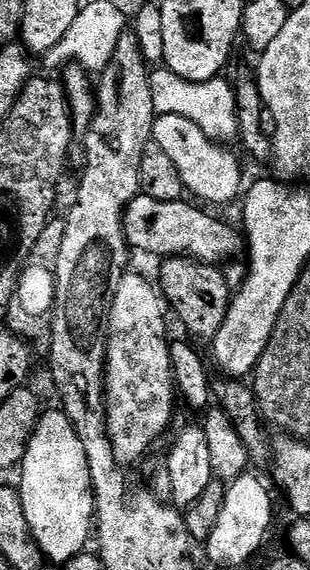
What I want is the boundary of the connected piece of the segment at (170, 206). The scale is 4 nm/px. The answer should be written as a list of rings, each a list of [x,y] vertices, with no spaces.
[[[138,194],[125,208],[125,239],[130,247],[145,254],[161,254],[162,259],[184,256],[216,267],[240,259],[247,246],[242,231],[212,218],[208,209],[188,201],[151,200],[151,196]]]

